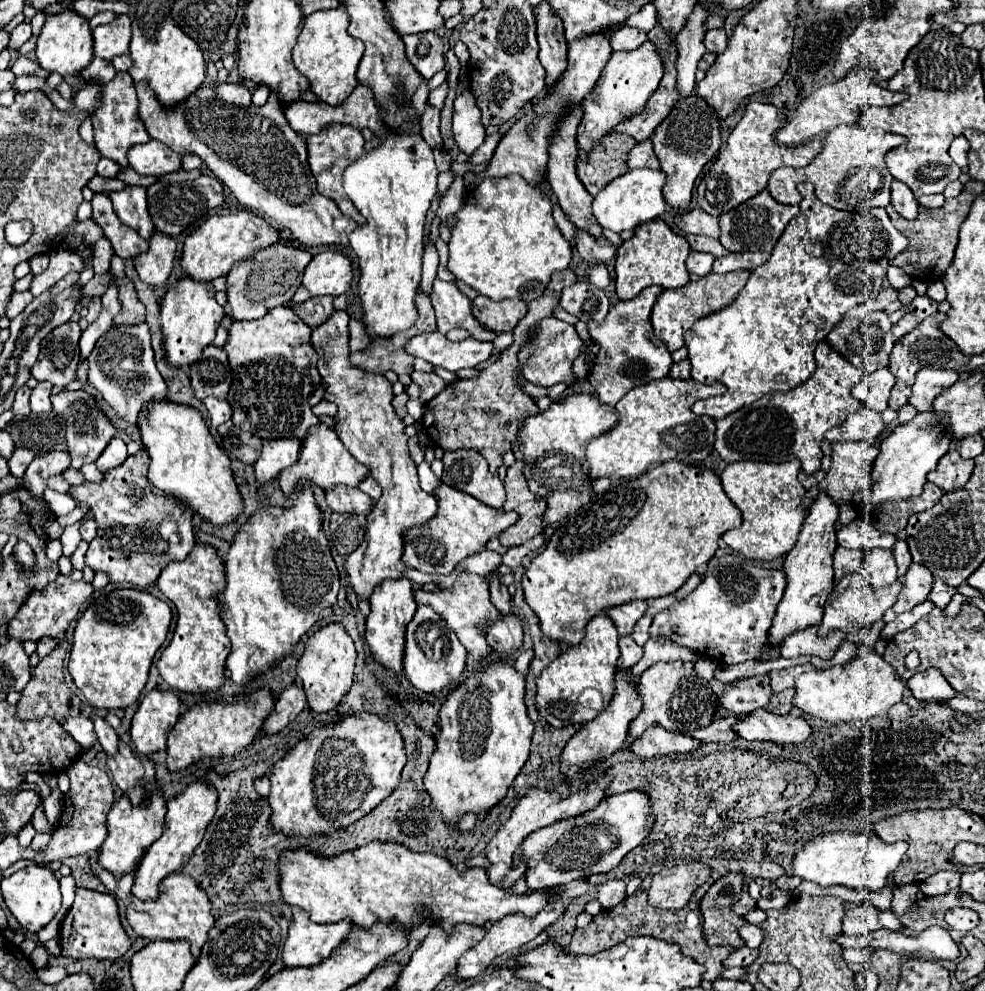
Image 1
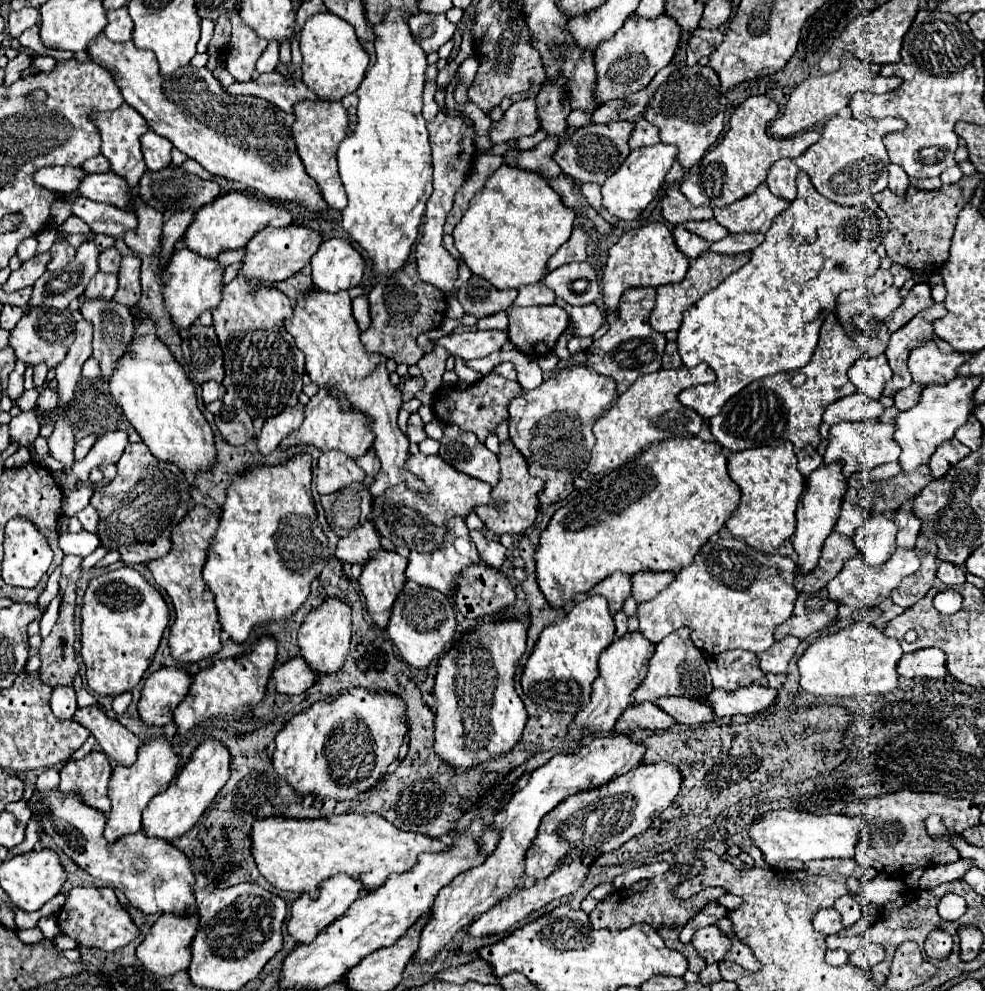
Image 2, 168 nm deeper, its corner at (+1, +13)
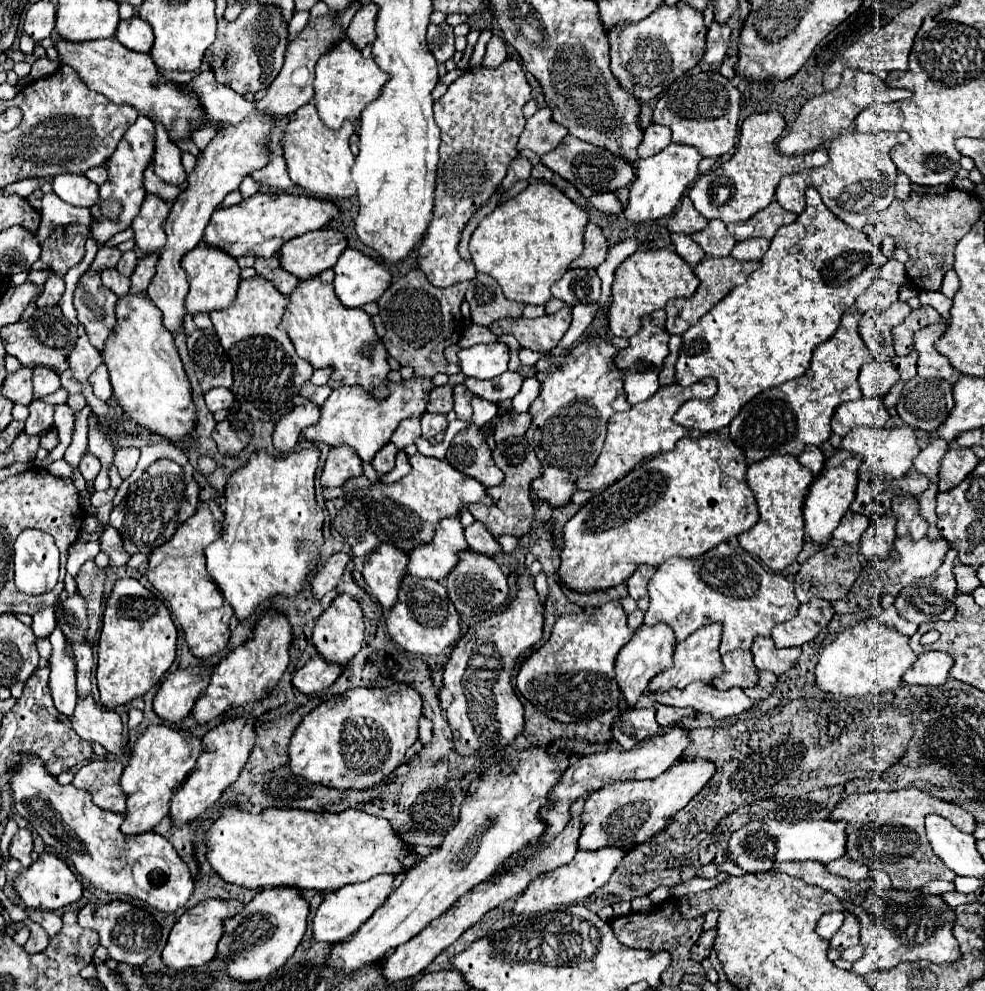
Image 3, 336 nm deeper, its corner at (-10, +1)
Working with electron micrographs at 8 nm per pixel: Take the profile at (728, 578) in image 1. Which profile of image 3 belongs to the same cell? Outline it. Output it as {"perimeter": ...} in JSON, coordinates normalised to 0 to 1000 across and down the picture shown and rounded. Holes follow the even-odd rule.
{"perimeter":[[[732,548],[706,564],[677,564],[675,570],[667,572],[657,594],[659,617],[655,619],[655,631],[679,631],[689,649],[710,633],[730,629],[734,633],[732,661],[748,655],[762,655],[769,643],[783,643],[785,631],[805,625],[811,615],[803,582],[777,576],[764,560],[740,548]]]}

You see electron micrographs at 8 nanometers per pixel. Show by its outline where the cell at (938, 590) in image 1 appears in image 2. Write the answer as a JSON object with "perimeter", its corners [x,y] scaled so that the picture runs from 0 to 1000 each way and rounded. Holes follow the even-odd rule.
{"perimeter":[[[954,568],[952,572],[952,584],[958,588],[958,590],[977,590],[981,586],[979,582],[979,572],[977,570],[969,570],[969,568]]]}

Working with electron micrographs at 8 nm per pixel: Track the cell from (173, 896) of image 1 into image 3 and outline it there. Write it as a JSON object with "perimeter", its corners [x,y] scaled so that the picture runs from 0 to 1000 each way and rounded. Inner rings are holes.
{"perimeter":[[[27,764],[21,776],[13,778],[11,796],[15,800],[17,820],[38,837],[44,851],[58,865],[70,869],[98,897],[143,907],[165,921],[186,917],[196,903],[194,879],[165,843],[151,839],[139,845],[127,845],[121,839],[125,822],[101,816],[92,808],[90,798],[76,796],[74,792],[58,792],[56,784],[48,780],[40,766]]]}

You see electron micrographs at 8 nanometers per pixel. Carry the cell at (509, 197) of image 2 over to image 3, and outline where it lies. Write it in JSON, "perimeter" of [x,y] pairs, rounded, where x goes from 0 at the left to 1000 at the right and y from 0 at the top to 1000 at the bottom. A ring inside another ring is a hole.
{"perimeter":[[[539,185],[523,199],[505,207],[476,243],[476,255],[486,275],[501,277],[519,304],[553,308],[559,290],[572,280],[580,263],[590,257],[598,217],[559,185]]]}

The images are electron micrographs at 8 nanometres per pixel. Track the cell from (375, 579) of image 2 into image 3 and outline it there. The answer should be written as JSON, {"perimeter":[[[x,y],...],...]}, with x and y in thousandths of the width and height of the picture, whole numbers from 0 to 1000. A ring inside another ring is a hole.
{"perimeter":[[[391,548],[373,560],[369,582],[391,617],[399,615],[399,606],[403,606],[407,586],[413,580],[413,568],[415,562],[409,556]]]}

